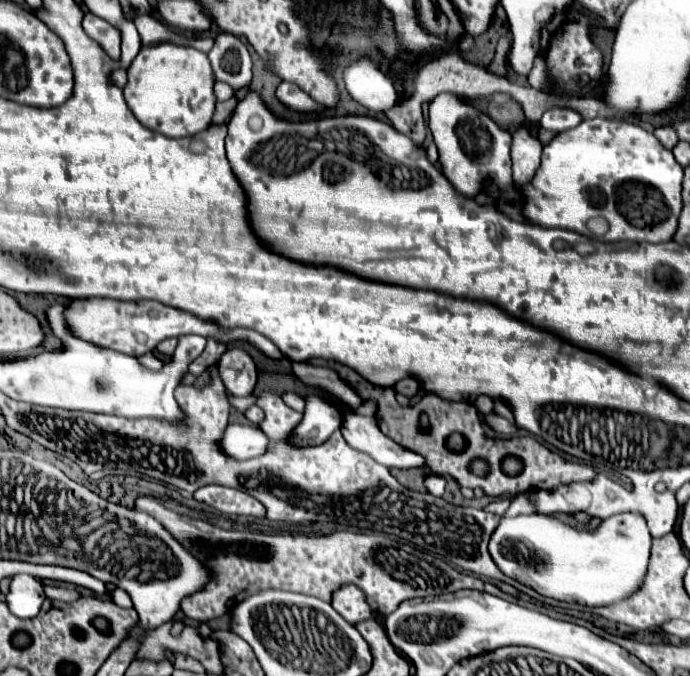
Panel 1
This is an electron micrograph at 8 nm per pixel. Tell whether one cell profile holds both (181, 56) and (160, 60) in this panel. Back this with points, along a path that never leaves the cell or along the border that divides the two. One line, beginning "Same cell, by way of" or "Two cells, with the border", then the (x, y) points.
Same cell, by way of (163, 53)

